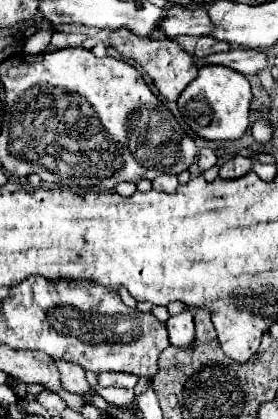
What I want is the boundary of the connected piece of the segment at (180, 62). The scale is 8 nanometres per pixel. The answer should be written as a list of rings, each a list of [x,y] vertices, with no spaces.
[[[119,29],[109,35],[107,47],[113,47],[123,59],[129,59],[137,63],[139,67],[143,67],[143,71],[153,79],[157,91],[167,101],[177,101],[181,91],[197,77],[195,59],[183,47],[179,47],[179,43],[175,43],[173,39],[167,39],[167,37],[165,39],[139,39],[139,37],[133,37],[133,33],[129,33],[127,29]]]

